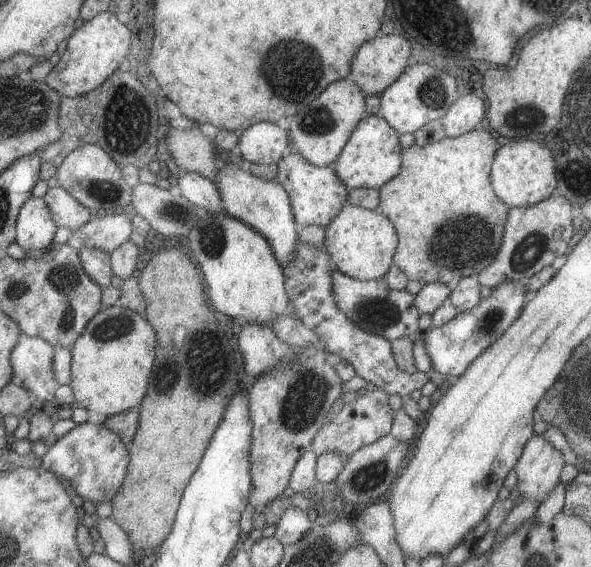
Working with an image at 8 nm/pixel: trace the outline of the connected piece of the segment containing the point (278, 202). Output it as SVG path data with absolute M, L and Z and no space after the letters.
M219 164L213 182L221 197L224 212L257 231L269 243L281 269L289 266L293 260L294 246L298 243L298 226L285 189L275 180L252 176L248 171L244 172L239 166L231 164Z

